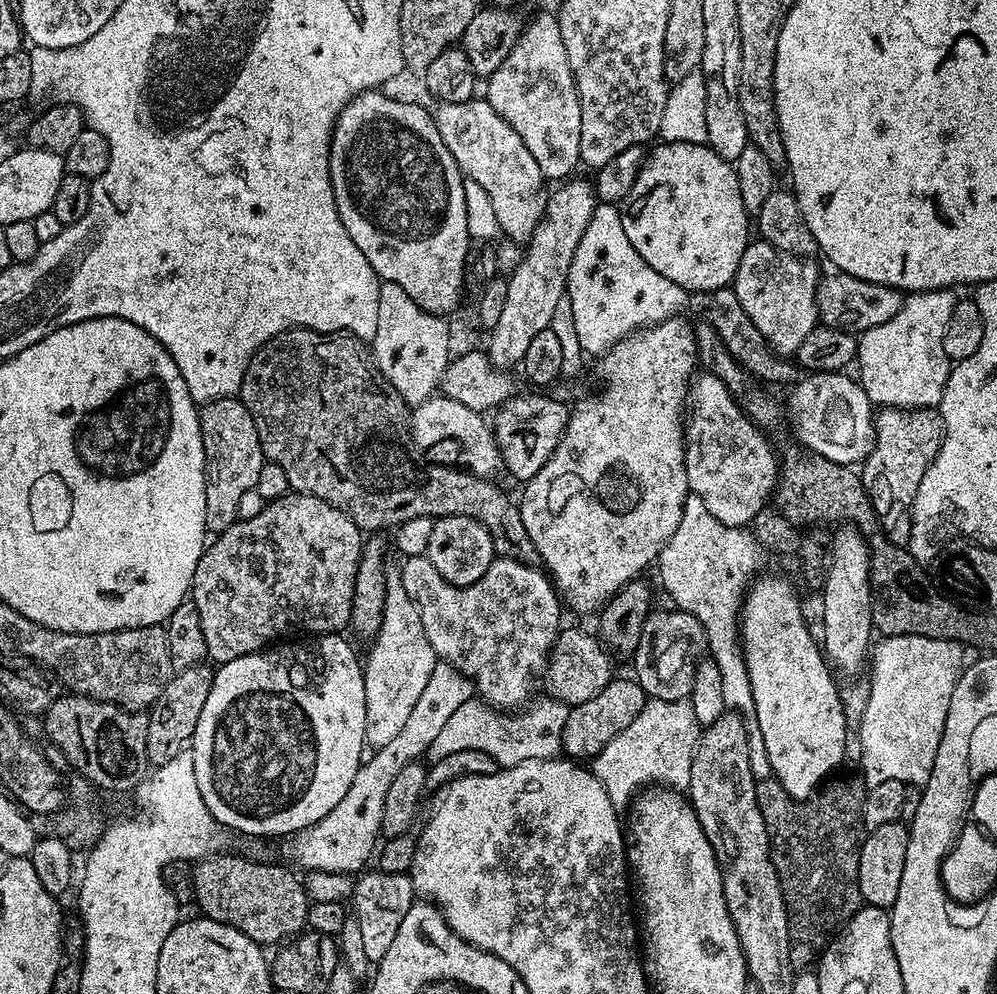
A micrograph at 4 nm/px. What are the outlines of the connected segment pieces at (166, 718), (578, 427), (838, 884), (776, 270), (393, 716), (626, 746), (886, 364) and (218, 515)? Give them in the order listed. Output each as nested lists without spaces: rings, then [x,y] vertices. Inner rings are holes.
[[[207,663],[177,671],[164,687],[164,692],[156,699],[147,713],[148,729],[146,730],[146,754],[148,764],[162,766],[176,756],[191,739],[198,718],[201,717],[202,706],[206,704],[210,686],[215,676],[213,667]]]
[[[667,318],[659,324],[648,326],[633,332],[631,335],[620,340],[612,348],[601,355],[598,366],[598,374],[602,380],[604,389],[596,399],[580,400],[571,407],[567,422],[567,430],[563,432],[554,454],[547,460],[542,469],[538,470],[534,478],[528,480],[524,485],[524,493],[518,496],[518,507],[522,514],[522,522],[526,526],[526,534],[536,547],[536,555],[548,566],[547,571],[554,581],[555,587],[559,589],[565,597],[569,596],[566,604],[576,612],[592,612],[603,609],[604,605],[620,591],[624,585],[631,580],[637,579],[640,572],[648,563],[655,561],[664,549],[664,543],[674,534],[678,522],[682,522],[684,504],[687,503],[690,489],[688,486],[688,453],[686,454],[686,444],[684,442],[684,432],[682,430],[682,414],[685,406],[688,406],[692,379],[695,375],[695,368],[699,363],[699,347],[696,340],[695,327],[688,324],[684,318]]]
[[[856,774],[827,784],[806,800],[795,800],[788,796],[775,778],[759,781],[756,785],[758,810],[768,835],[768,855],[772,858],[788,915],[788,960],[796,970],[807,969],[824,951],[833,933],[862,907],[858,862],[866,835],[864,803],[868,797],[868,788]]]
[[[760,238],[749,243],[738,262],[736,279],[730,287],[737,294],[742,309],[764,336],[768,347],[779,357],[791,357],[818,325],[816,285],[822,272],[803,259],[779,252],[773,244]]]
[[[399,583],[388,585],[384,599],[384,621],[378,633],[378,641],[372,648],[372,657],[363,665],[366,686],[366,730],[364,739],[369,749],[389,745],[402,731],[406,718],[417,705],[426,682],[434,670],[438,657],[422,626],[416,603],[408,597]]]
[[[649,699],[642,706],[638,718],[634,718],[634,722],[630,722],[630,726],[626,726],[626,730],[615,736],[591,761],[590,770],[606,786],[610,802],[618,810],[624,810],[628,803],[629,807],[642,786],[687,789],[690,782],[690,766],[694,762],[701,731],[700,722],[687,699]]]
[[[939,288],[933,292],[914,292],[904,296],[904,305],[882,326],[859,333],[855,363],[860,364],[858,379],[873,405],[880,408],[936,408],[948,381],[950,361],[942,346],[950,314],[954,314],[958,303],[957,293],[950,288]]]
[[[217,396],[215,400],[207,401],[199,409],[199,414],[200,433],[204,447],[204,474],[208,482],[206,486],[206,526],[209,533],[219,534],[226,531],[231,524],[235,524],[241,515],[240,503],[243,502],[244,495],[248,491],[251,493],[255,489],[258,476],[264,466],[264,451],[250,410],[246,410],[244,403],[236,396]]]

